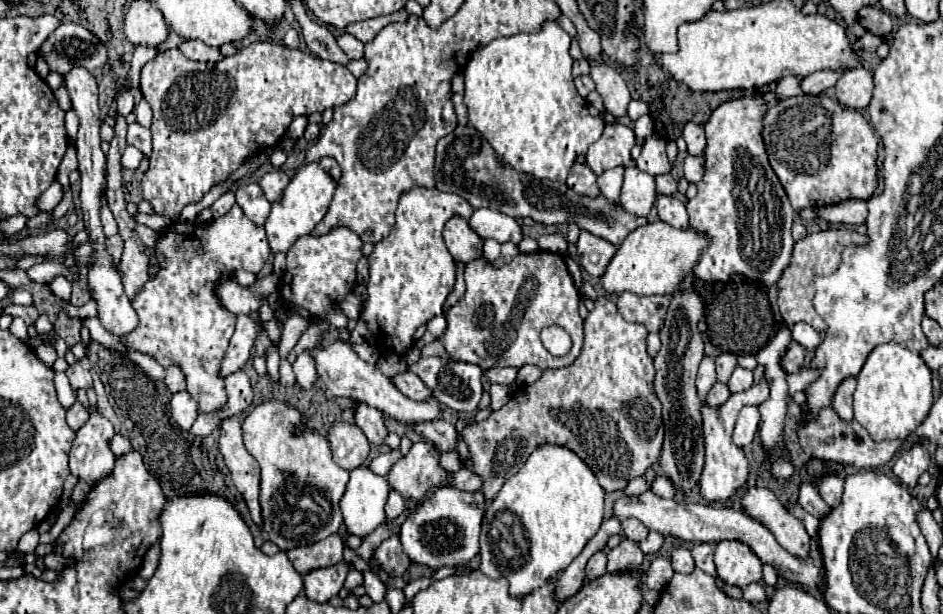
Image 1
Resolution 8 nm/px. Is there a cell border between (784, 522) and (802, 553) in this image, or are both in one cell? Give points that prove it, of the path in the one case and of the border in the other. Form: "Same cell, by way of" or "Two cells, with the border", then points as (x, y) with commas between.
Same cell, by way of (792, 535)

